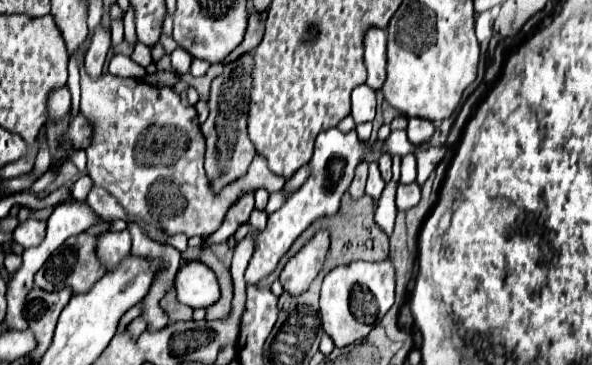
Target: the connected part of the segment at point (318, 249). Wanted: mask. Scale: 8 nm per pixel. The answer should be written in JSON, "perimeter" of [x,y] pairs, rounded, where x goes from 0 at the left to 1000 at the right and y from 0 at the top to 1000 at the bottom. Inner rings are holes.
{"perimeter":[[[542,627],[508,677],[502,699],[495,699],[485,715],[471,759],[478,792],[495,814],[508,808],[542,742],[552,688],[556,688],[556,633]]]}

